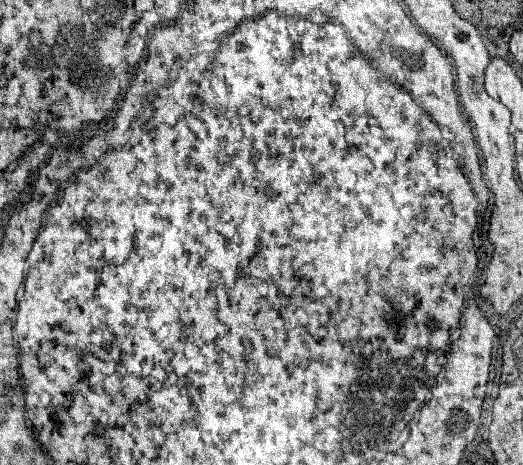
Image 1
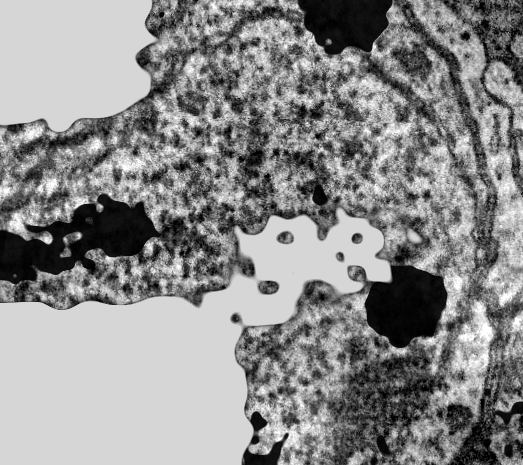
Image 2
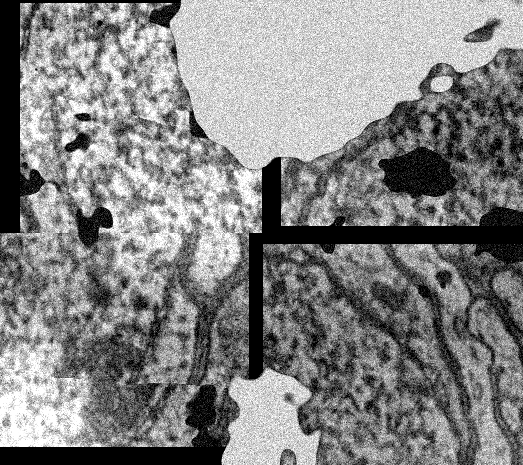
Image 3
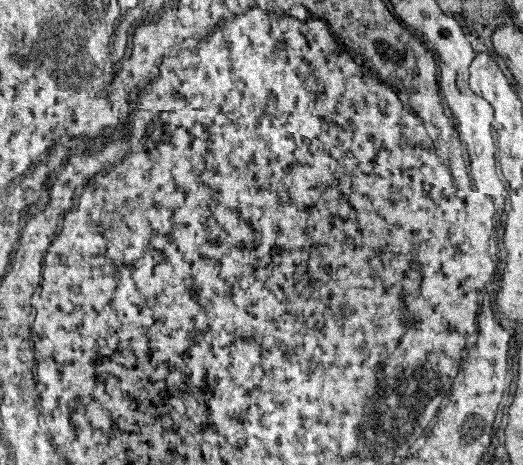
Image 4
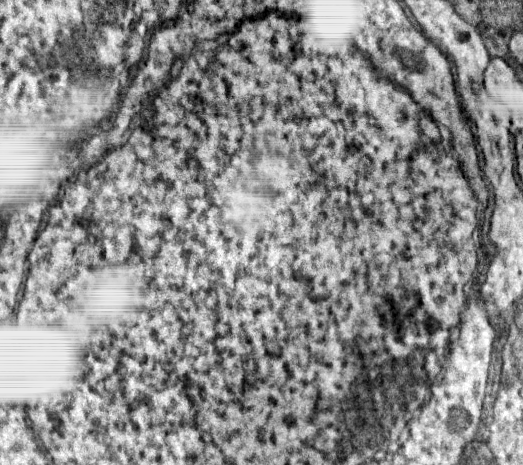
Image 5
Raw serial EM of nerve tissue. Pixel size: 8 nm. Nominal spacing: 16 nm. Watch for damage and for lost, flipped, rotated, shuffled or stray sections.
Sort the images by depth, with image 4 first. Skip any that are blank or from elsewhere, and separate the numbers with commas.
4, 3, 1, 5, 2

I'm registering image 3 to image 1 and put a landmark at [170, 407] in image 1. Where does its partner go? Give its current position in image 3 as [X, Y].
[209, 181]

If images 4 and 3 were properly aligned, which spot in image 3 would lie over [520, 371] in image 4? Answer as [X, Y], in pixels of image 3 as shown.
[211, 345]

